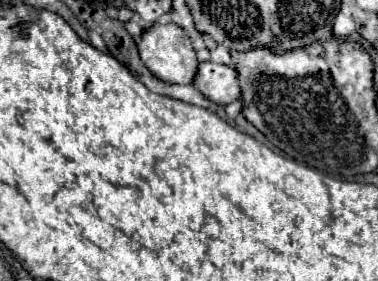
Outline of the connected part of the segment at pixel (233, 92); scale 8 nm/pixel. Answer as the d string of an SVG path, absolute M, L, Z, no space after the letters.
M200 63L194 85L200 89L204 97L214 103L228 105L240 97L240 83L238 73L232 67L218 65L218 63Z

